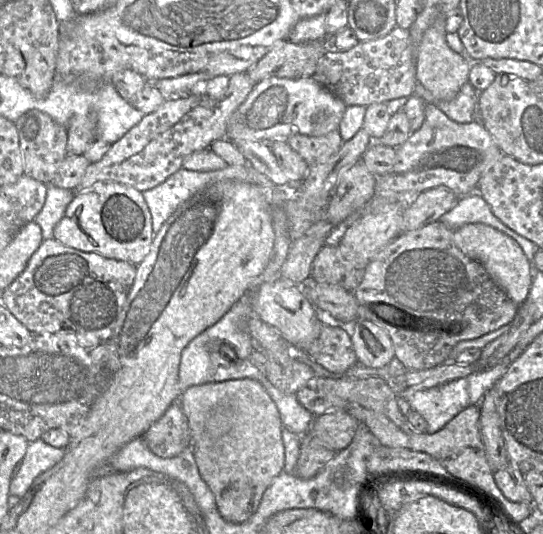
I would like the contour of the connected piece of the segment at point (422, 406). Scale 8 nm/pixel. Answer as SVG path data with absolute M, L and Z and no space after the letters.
M460 378L448 383L413 392L409 397L400 399L399 408L405 415L409 409L418 412L427 423L427 433L441 430L450 420L470 405L468 379Z

